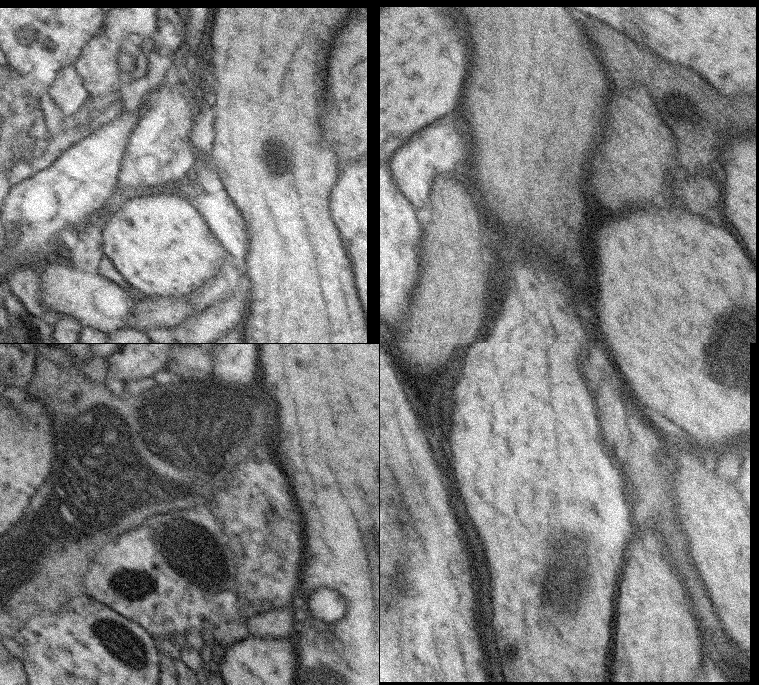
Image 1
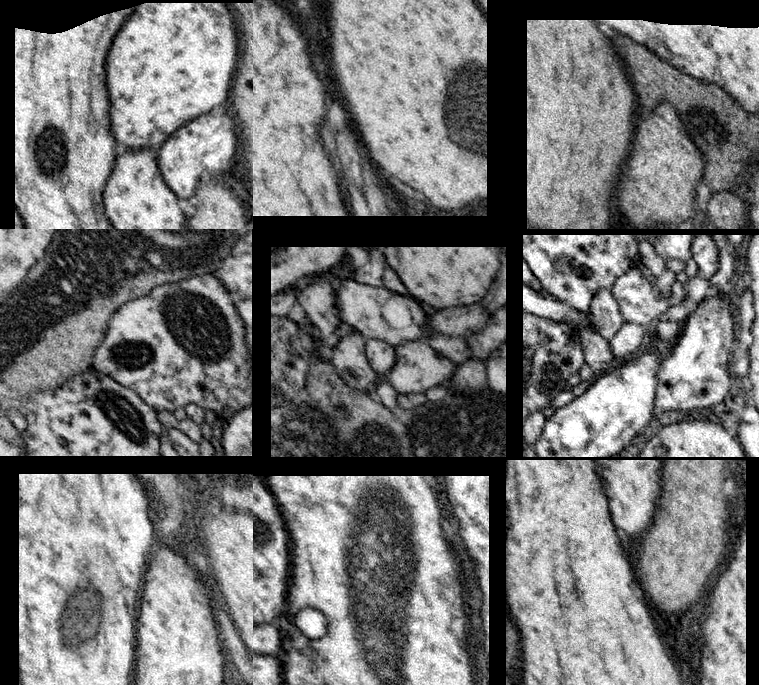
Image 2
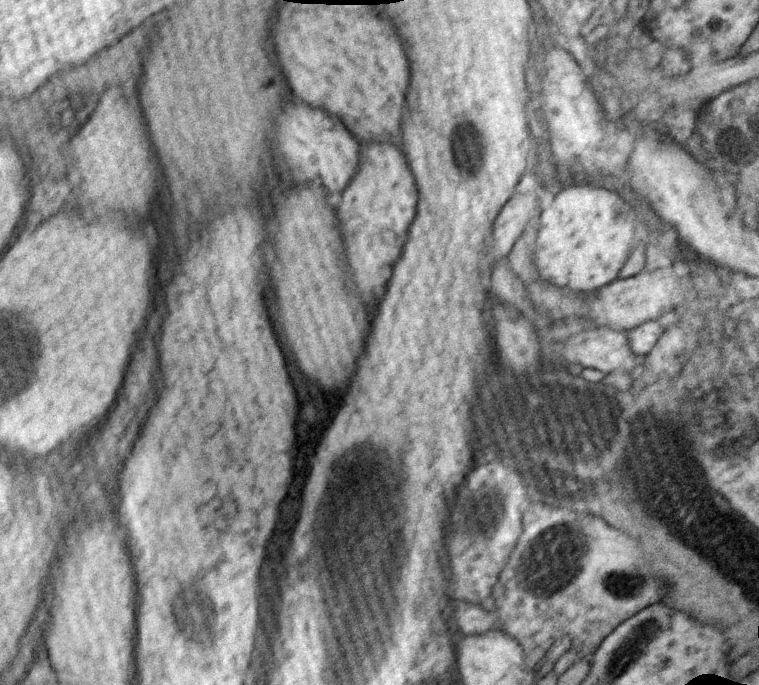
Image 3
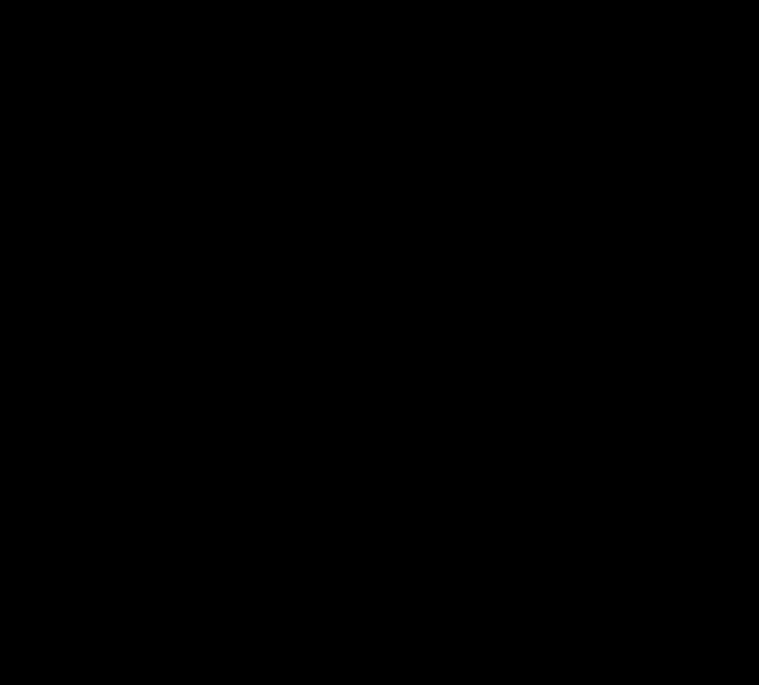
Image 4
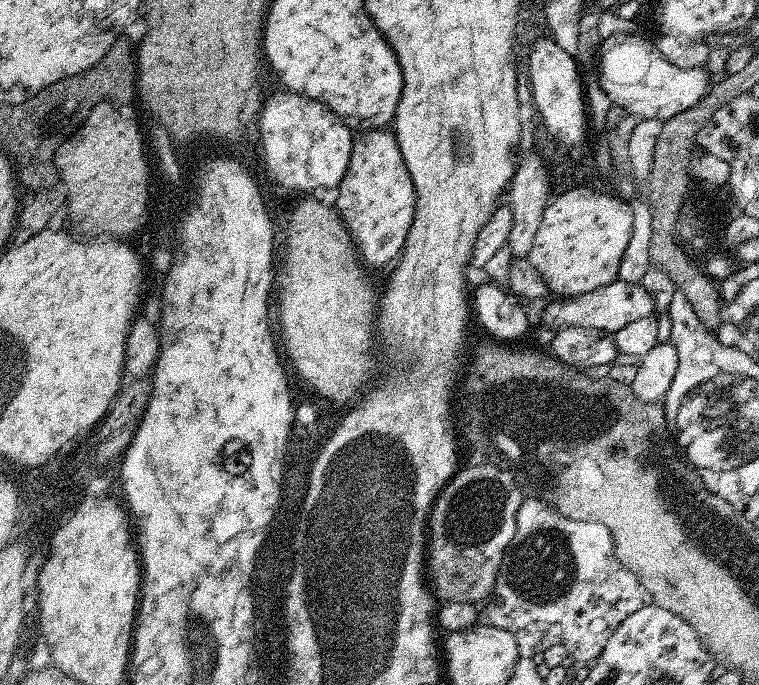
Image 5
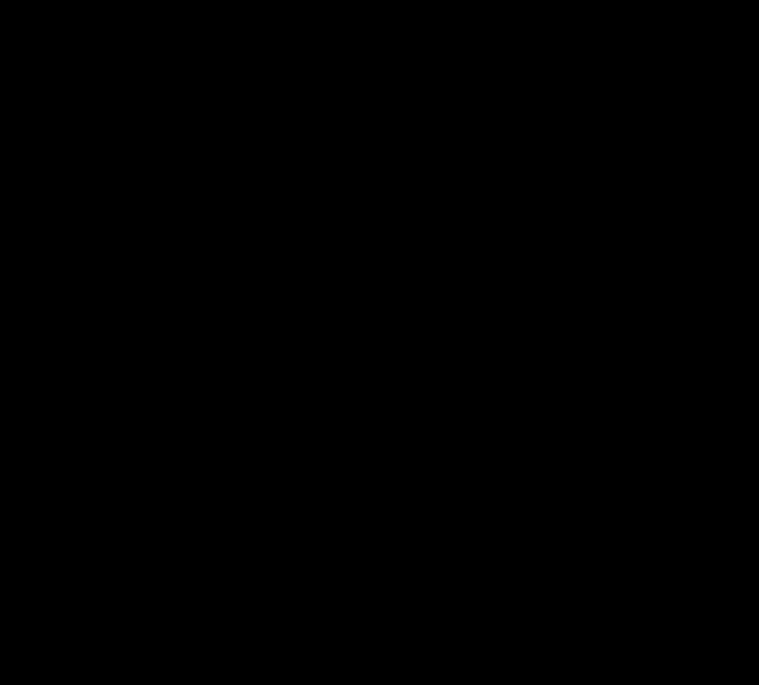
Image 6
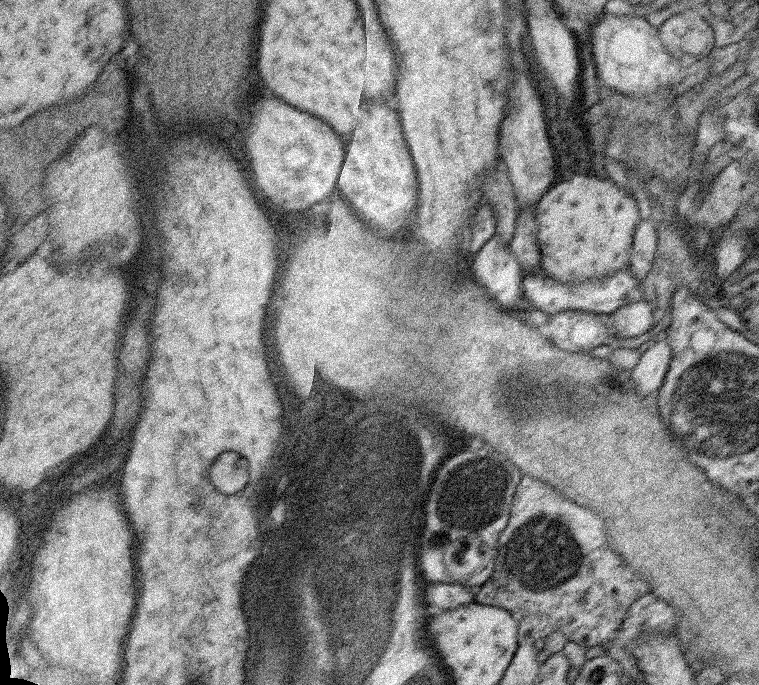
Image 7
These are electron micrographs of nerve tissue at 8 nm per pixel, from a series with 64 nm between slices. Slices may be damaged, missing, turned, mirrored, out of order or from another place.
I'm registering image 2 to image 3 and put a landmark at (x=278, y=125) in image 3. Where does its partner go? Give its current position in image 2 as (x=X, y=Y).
(x=242, y=128)

